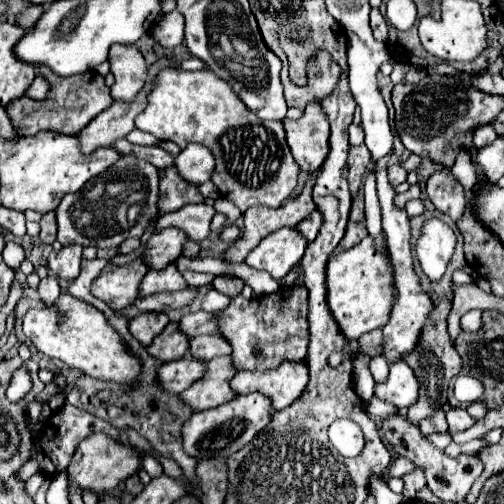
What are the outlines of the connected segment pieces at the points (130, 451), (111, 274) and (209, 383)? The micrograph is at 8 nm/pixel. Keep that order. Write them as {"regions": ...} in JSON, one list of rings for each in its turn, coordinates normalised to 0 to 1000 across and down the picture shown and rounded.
{"regions":[[[[183,861],[171,873],[163,873],[163,881],[151,889],[151,897],[147,897],[147,905],[143,905],[143,913],[131,929],[135,964],[139,968],[151,964],[159,972],[179,972],[179,976],[190,976],[190,980],[214,976],[270,937],[278,905],[282,901],[254,881],[238,881],[210,861]]],[[[270,512],[254,528],[210,524],[210,532],[183,560],[179,579],[194,595],[206,595],[226,619],[238,619],[270,595],[278,556],[286,552],[290,540],[294,528],[286,528],[278,512]]],[[[452,706],[417,714],[409,718],[405,746],[393,750],[377,770],[369,770],[357,782],[357,794],[365,794],[385,817],[437,806],[464,790],[464,778],[456,774],[456,754],[464,750],[464,742],[468,734]]]]}

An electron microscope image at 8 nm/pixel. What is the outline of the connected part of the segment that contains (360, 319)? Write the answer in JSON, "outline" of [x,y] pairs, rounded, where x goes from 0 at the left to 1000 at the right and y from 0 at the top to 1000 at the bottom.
{"outline":[[[726,468],[702,492],[667,504],[647,524],[647,595],[675,659],[687,675],[710,675],[718,663],[758,651],[782,603],[782,552],[770,516],[742,496],[742,472]]]}

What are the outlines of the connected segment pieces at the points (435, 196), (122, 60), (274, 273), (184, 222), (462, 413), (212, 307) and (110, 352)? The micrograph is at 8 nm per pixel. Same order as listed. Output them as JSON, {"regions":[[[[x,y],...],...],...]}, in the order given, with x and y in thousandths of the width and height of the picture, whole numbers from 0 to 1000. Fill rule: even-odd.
{"regions":[[[[889,333],[865,337],[849,353],[845,381],[849,381],[849,393],[857,397],[857,405],[865,409],[865,417],[889,425],[897,433],[897,440],[913,437],[913,429],[925,417],[925,385],[921,385],[917,365],[905,361],[905,353],[897,349],[897,341]]],[[[234,91],[218,95],[218,143],[230,163],[222,171],[222,194],[242,202],[262,202],[270,187],[286,175],[294,131],[270,91]]],[[[556,452],[528,468],[484,516],[496,532],[528,536],[544,556],[560,556],[603,508],[611,480],[583,452]]],[[[369,405],[365,413],[357,413],[333,429],[317,429],[306,460],[345,448],[345,452],[365,456],[377,476],[401,480],[417,464],[417,440],[421,440],[425,425],[429,425],[429,417],[413,405]]],[[[893,810],[885,817],[885,833],[889,833],[889,853],[901,861],[901,857],[913,857],[913,853],[925,853],[933,849],[944,833],[929,825],[929,817],[921,810]]],[[[421,571],[421,575],[405,587],[397,611],[401,611],[405,619],[433,619],[433,615],[444,615],[444,611],[452,607],[452,599],[456,599],[452,587],[444,587],[444,583],[437,583],[433,575]]],[[[119,583],[103,611],[60,611],[48,627],[48,663],[87,706],[103,714],[123,714],[127,722],[183,750],[266,758],[278,742],[278,718],[246,690],[242,671],[210,639],[202,619],[163,595],[143,591],[139,583]]]]}

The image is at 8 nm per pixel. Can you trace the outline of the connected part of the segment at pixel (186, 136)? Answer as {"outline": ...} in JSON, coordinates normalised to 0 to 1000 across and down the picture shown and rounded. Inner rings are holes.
{"outline":[[[325,135],[313,155],[306,159],[306,171],[294,187],[294,210],[290,218],[270,234],[270,254],[294,266],[306,266],[317,278],[345,282],[365,296],[381,278],[397,278],[393,286],[421,298],[429,313],[429,337],[421,349],[421,361],[433,369],[437,389],[468,405],[480,421],[496,409],[520,405],[536,413],[560,409],[575,393],[575,385],[587,373],[591,361],[591,329],[575,306],[575,294],[567,286],[567,266],[560,254],[560,242],[552,238],[516,238],[504,222],[492,222],[484,206],[476,206],[476,194],[464,187],[464,179],[452,171],[452,163],[429,155],[417,139],[393,139],[393,143],[365,143],[349,135]]]}

